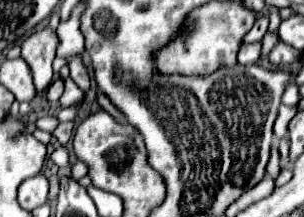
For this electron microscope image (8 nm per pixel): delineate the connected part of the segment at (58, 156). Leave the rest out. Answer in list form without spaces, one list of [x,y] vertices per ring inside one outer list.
[[[64,146],[57,148],[50,156],[50,159],[59,167],[60,170],[69,168],[69,154]]]

